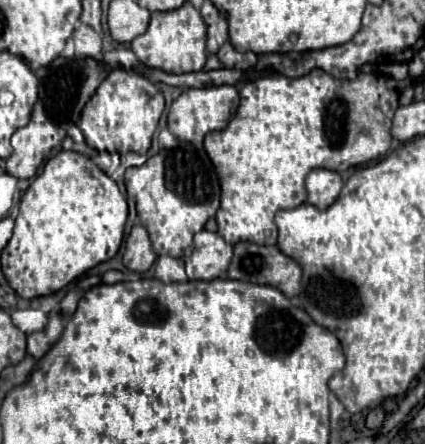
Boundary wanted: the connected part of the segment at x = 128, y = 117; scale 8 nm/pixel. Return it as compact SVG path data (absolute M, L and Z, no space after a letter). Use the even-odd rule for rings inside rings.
M113 69L99 85L91 101L85 105L79 129L83 131L89 147L98 152L147 153L151 147L151 137L163 113L163 107L165 107L163 93L155 83L133 71Z

